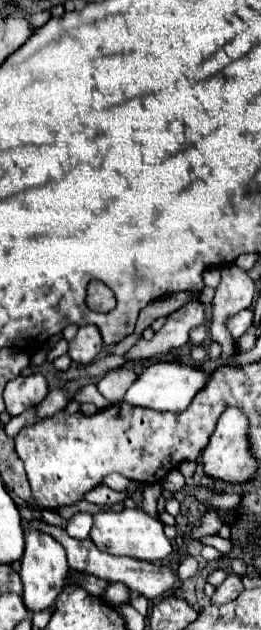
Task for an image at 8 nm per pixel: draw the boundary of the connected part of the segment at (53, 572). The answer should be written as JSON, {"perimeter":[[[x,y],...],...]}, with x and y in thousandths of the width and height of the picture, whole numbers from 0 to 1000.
{"perimeter":[[[96,841],[96,879],[73,895],[73,914],[88,924],[88,956],[119,971],[149,971],[211,962],[226,940],[241,937],[241,921],[257,914],[257,886],[241,867],[165,844]]]}

